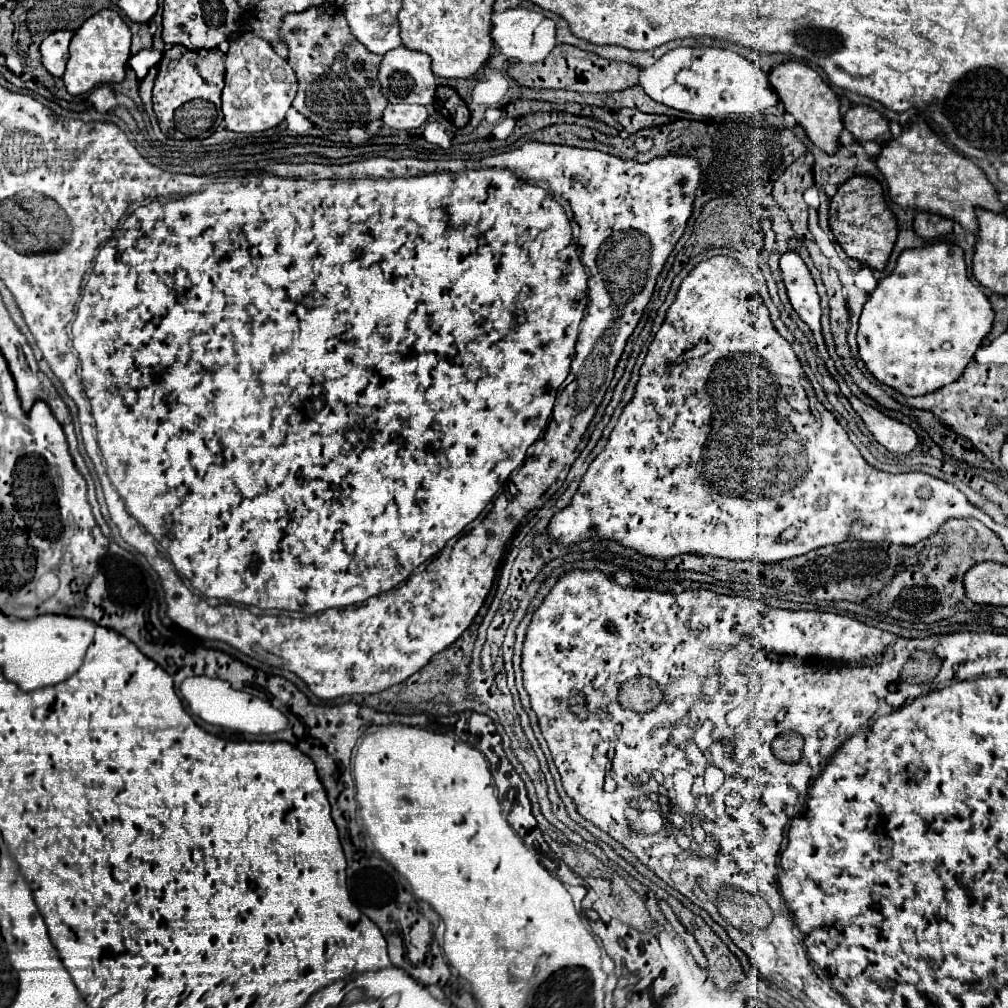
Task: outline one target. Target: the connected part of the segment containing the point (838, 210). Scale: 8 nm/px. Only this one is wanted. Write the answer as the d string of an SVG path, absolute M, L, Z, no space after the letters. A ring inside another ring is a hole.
M853 176L841 184L837 194L831 198L829 226L849 258L859 260L863 266L873 270L885 268L897 240L897 220L889 210L883 198L883 188L877 180L871 176Z

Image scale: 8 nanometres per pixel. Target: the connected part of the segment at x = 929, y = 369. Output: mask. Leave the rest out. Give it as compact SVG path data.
M935 242L923 248L905 250L899 256L895 270L879 282L863 306L857 342L867 370L879 382L905 396L923 396L955 382L973 360L975 350L991 328L993 308L981 288L969 280L963 250L951 242Z

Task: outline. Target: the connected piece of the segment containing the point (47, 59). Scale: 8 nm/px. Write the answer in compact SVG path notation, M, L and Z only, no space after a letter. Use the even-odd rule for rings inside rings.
M59 30L59 32L49 34L41 42L41 58L43 58L43 66L47 68L49 74L63 76L65 64L69 58L69 40L71 40L71 32Z

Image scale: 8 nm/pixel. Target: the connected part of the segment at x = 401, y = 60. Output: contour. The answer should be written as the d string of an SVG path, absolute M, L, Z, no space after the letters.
M399 46L395 50L389 50L383 56L381 68L379 68L379 82L385 98L393 104L405 102L405 104L431 104L437 90L437 76L431 70L431 58L429 54L409 50L405 46Z

